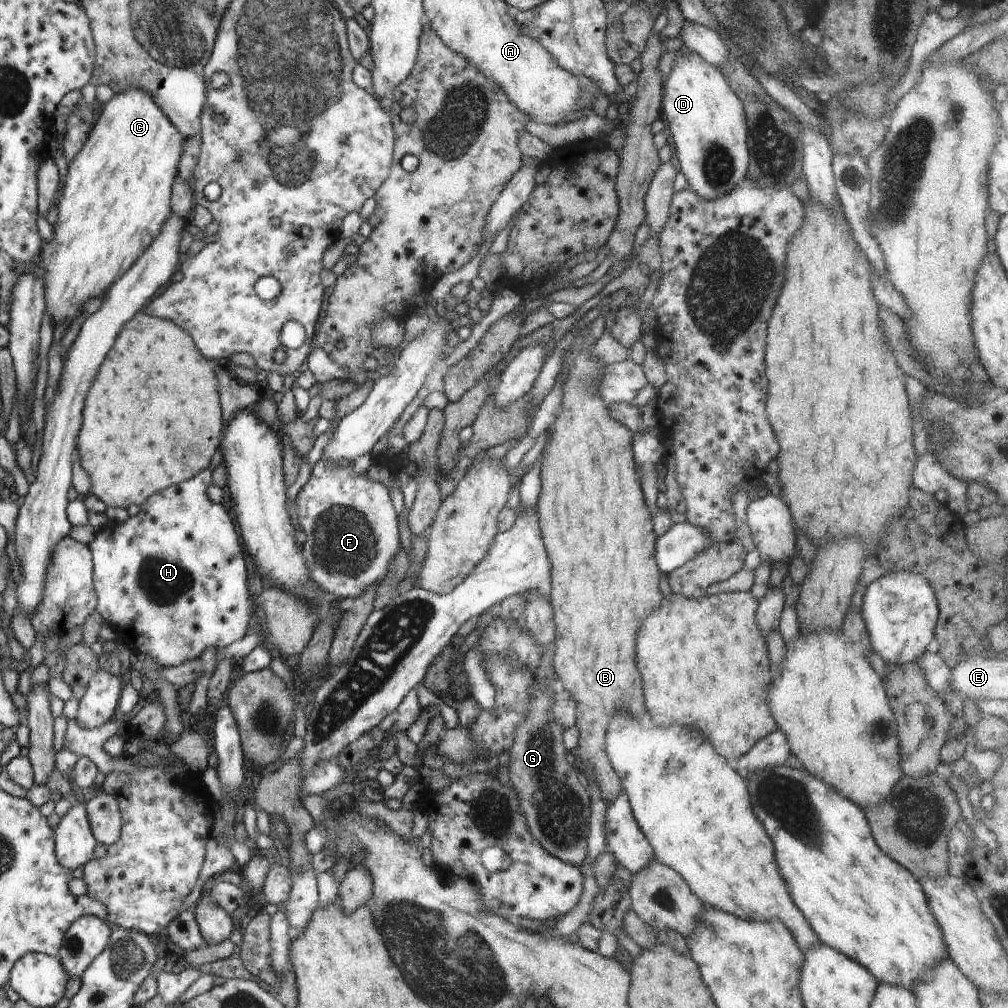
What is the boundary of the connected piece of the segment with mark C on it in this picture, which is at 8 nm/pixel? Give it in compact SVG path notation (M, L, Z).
M136 86L110 98L91 130L84 148L67 166L63 195L56 202L59 213L53 225L53 239L44 242L37 259L40 268L44 269L45 311L52 324L64 323L66 329L83 315L83 304L112 288L160 234L170 212L173 212L172 184L176 180L178 160L184 148L182 134L164 116L154 99Z

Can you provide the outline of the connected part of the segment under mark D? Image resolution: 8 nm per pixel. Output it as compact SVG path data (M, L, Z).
M682 46L672 72L662 89L661 117L672 132L687 187L702 200L716 200L730 194L747 177L749 150L747 118L742 101L717 66Z

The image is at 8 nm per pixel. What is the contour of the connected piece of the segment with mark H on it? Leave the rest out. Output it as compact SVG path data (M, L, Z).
M208 467L208 470L202 470L200 474L196 474L190 480L154 493L148 501L139 506L140 511L136 516L129 517L123 523L106 522L102 528L96 531L93 542L89 544L93 553L94 586L98 586L98 614L118 633L119 640L123 640L138 652L144 652L146 656L150 656L154 662L158 662L163 667L179 666L187 660L194 660L194 658L199 662L201 654L208 647L224 648L242 640L250 632L248 631L250 618L255 613L255 601L248 592L248 580L246 579L248 578L246 570L250 566L244 558L245 553L240 540L238 540L234 522L228 512L222 508L222 505L212 502L208 496L208 486L212 484L212 472L213 470Z

